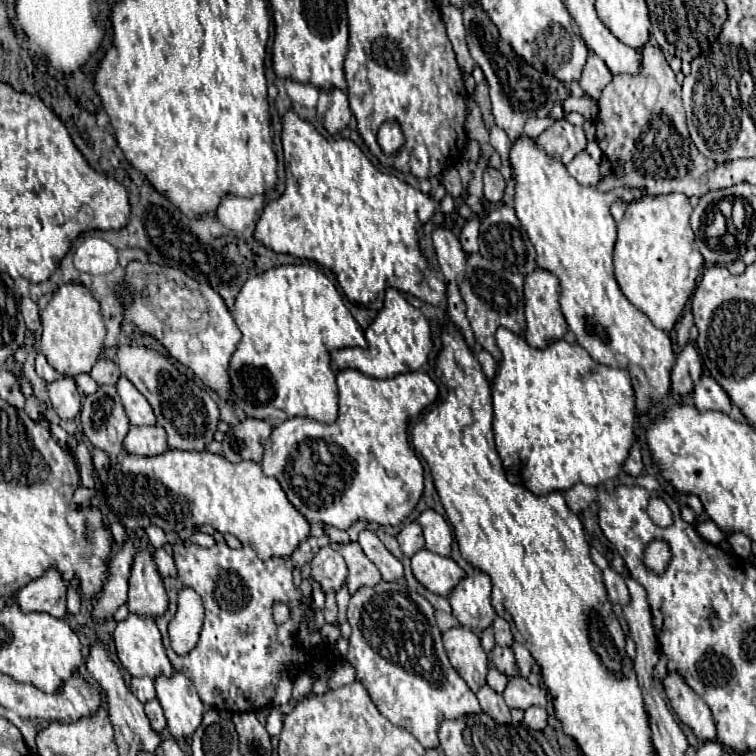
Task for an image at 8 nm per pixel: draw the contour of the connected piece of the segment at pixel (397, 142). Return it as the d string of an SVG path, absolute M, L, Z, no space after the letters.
M386 122L384 126L380 126L378 130L378 142L380 142L380 148L384 154L392 156L400 150L400 146L404 144L404 136L400 132L400 128L396 124L390 124Z

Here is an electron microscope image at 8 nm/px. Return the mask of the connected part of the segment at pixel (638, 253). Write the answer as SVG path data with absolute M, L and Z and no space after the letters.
M666 194L660 198L640 198L628 204L618 224L614 248L614 276L622 294L644 312L652 324L670 332L684 312L696 280L704 268L704 258L696 250L694 234L688 224L692 206L684 194Z

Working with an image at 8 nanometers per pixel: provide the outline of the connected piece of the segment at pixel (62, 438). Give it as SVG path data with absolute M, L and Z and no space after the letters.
M49 423L49 428L50 428L50 431L51 431L51 434L57 438L57 440L59 442L61 442L64 446L66 446L68 452L71 454L71 455L74 455L69 444L70 444L70 437L69 435L67 434L67 432L59 425L56 425L56 424L51 424Z

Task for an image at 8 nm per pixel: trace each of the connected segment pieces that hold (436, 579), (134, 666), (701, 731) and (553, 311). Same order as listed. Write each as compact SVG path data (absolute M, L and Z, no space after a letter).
M426 548L418 550L412 558L412 572L416 580L434 594L448 596L448 590L464 578L464 570L448 556L440 556Z
M130 614L126 620L116 624L114 630L114 648L120 664L132 674L132 676L150 676L156 678L156 674L172 674L172 664L168 662L168 656L162 646L160 632L156 628L154 618L150 616L140 616L140 614Z
M668 674L664 680L664 688L670 700L674 714L686 724L698 740L714 740L716 738L716 724L712 712L708 710L706 702L690 690L678 674Z
M536 268L532 274L526 276L524 280L524 302L526 302L526 332L524 338L532 348L544 348L556 340L560 340L568 332L568 324L564 320L564 314L558 304L558 278L554 274L548 274L548 270Z

